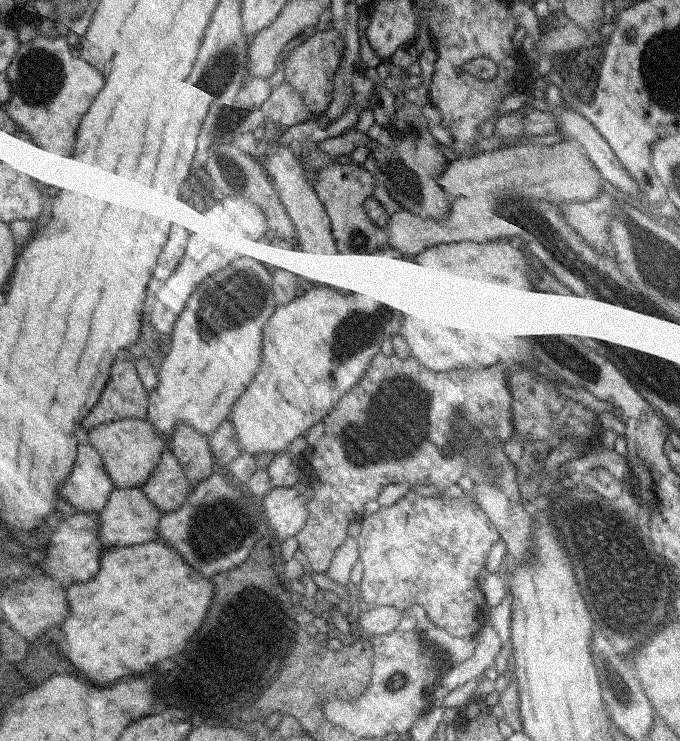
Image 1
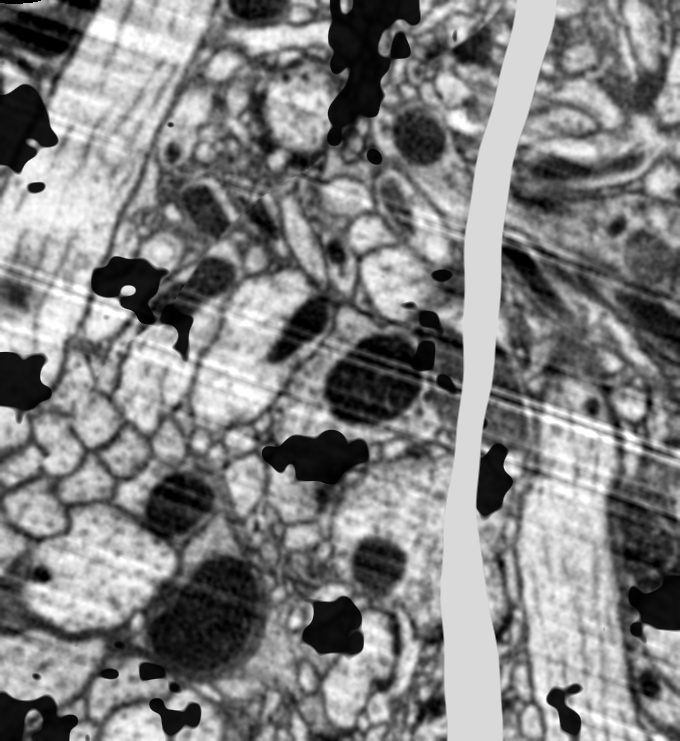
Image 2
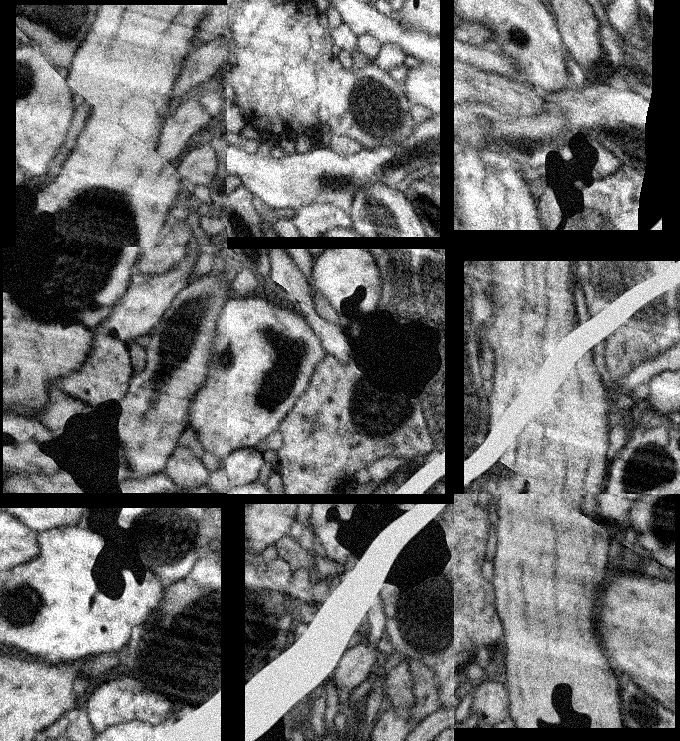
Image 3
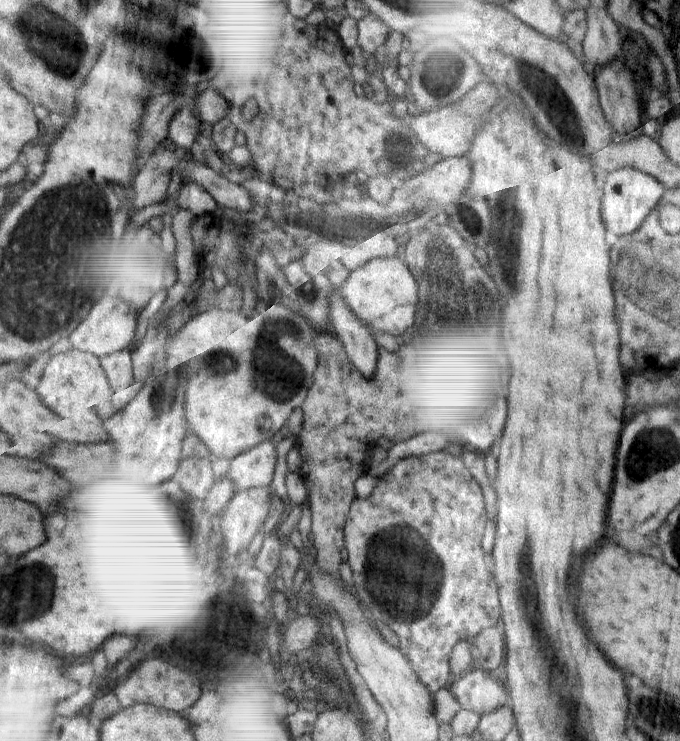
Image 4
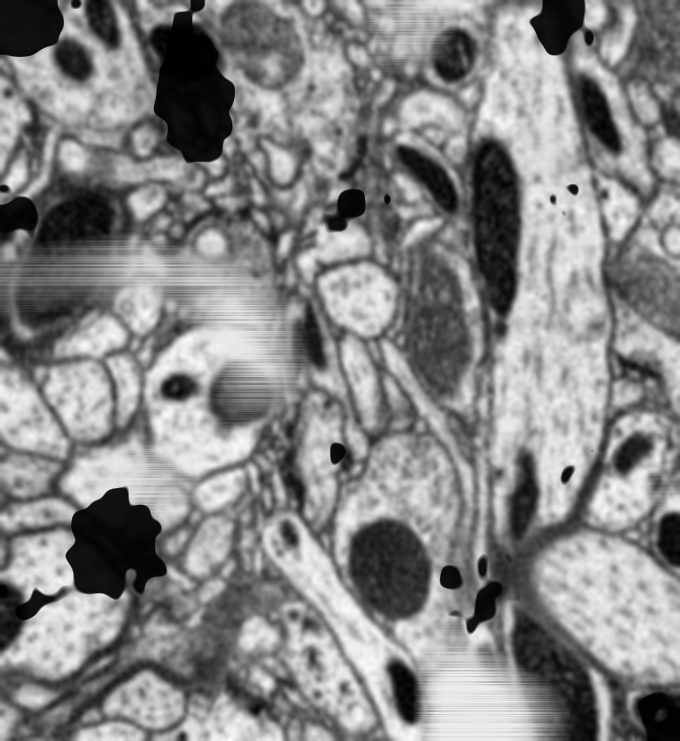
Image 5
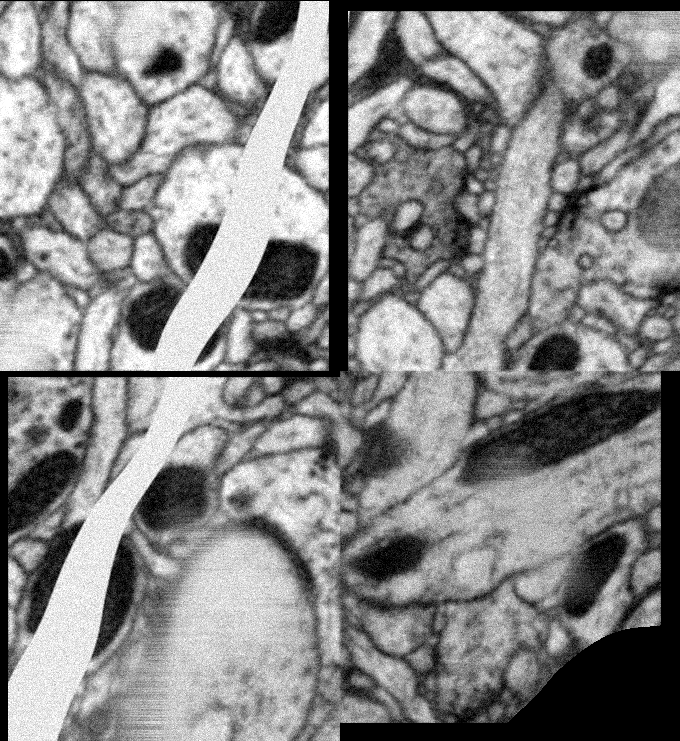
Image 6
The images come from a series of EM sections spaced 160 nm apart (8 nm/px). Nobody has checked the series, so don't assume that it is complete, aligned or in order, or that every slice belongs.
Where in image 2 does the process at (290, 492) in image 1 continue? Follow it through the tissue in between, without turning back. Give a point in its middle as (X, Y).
(245, 478)

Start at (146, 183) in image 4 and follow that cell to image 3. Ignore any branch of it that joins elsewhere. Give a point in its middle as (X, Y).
(192, 118)

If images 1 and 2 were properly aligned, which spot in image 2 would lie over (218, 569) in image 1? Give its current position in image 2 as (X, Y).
(195, 531)

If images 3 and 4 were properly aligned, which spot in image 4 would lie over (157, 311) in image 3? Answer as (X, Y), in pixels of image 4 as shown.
(140, 323)

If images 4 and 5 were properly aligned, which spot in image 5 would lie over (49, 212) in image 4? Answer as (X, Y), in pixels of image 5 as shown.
(61, 216)

